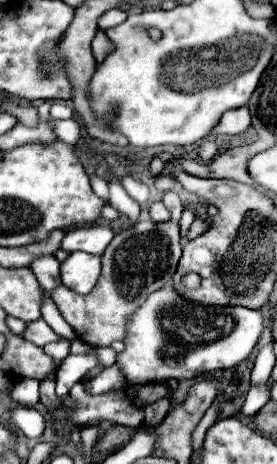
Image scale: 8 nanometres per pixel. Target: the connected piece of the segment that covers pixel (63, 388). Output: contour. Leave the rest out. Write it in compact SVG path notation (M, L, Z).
M93 352L83 355L69 354L56 371L56 394L64 398L71 388L98 365L97 355Z

